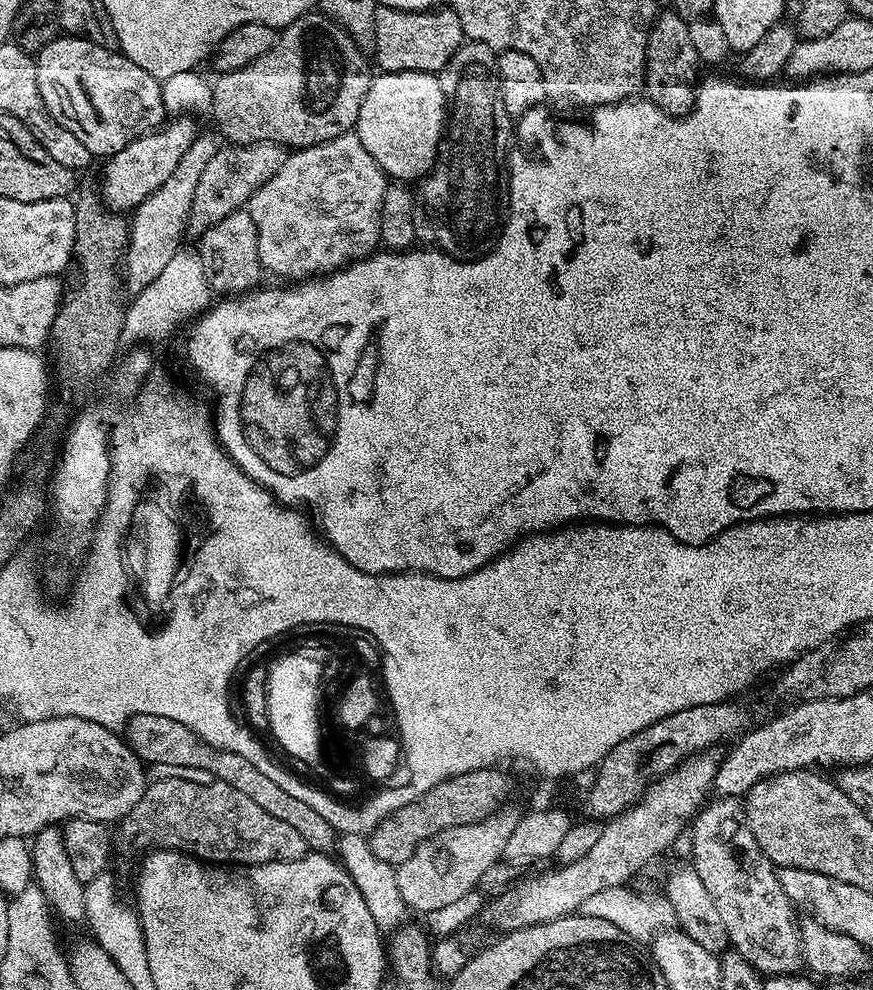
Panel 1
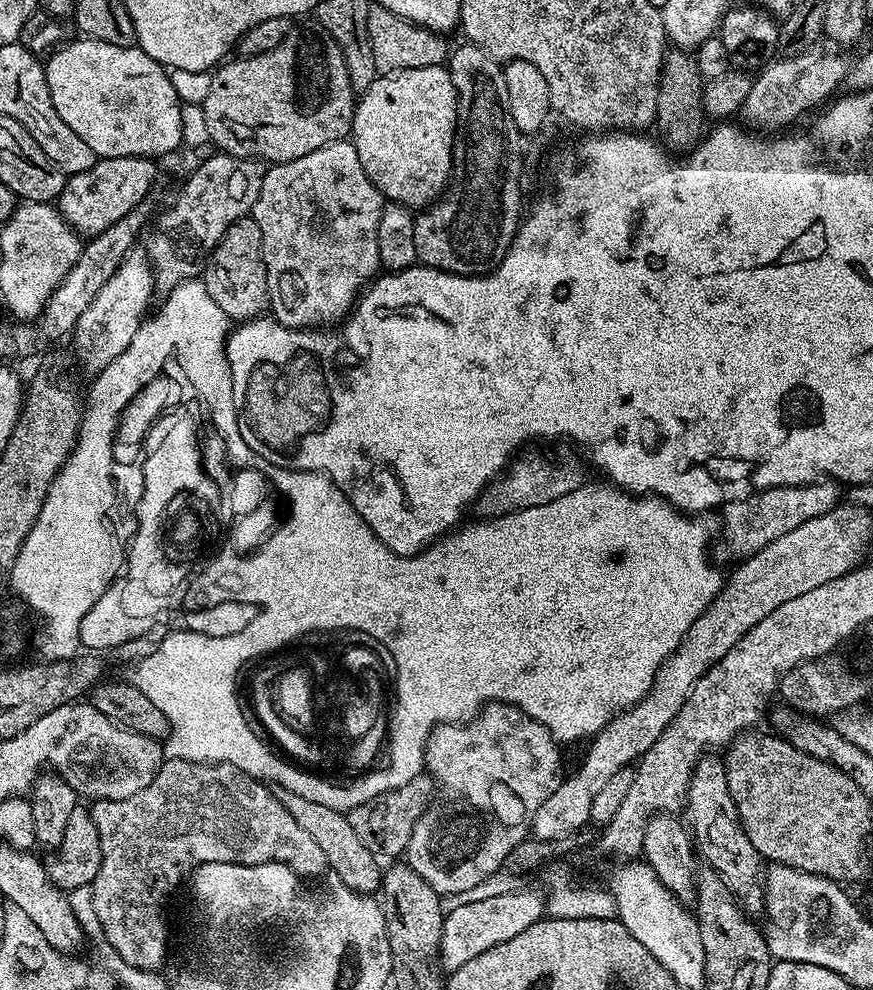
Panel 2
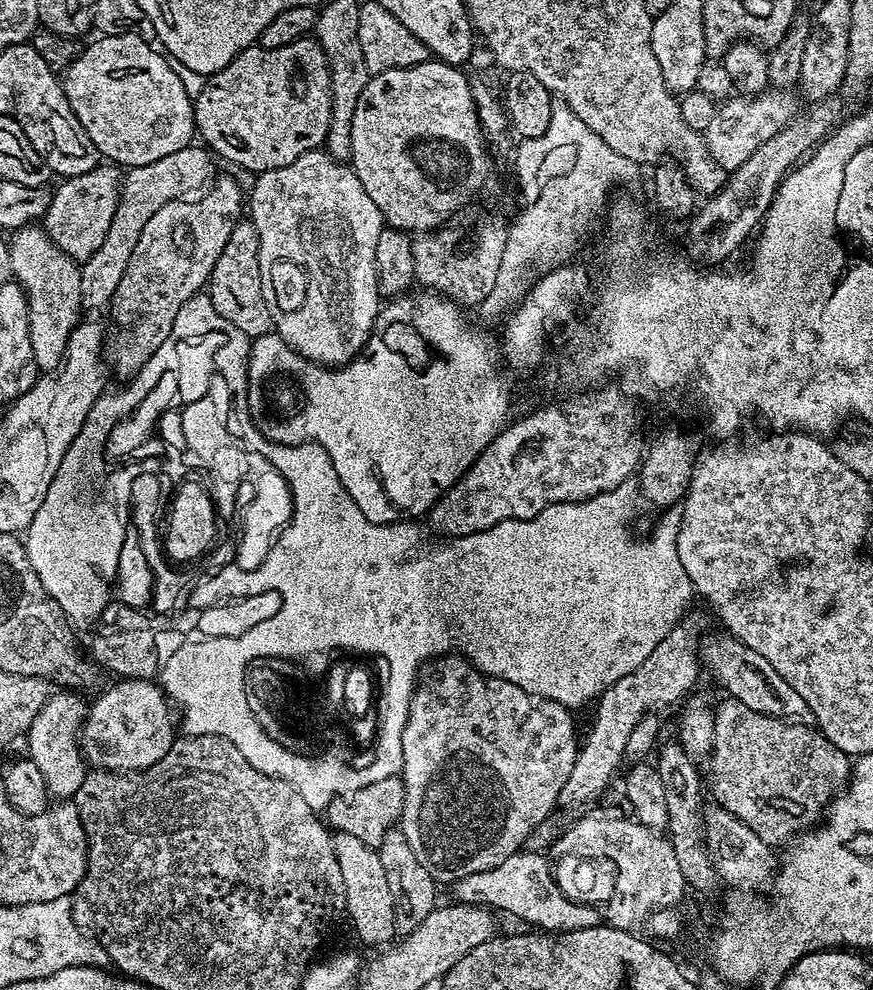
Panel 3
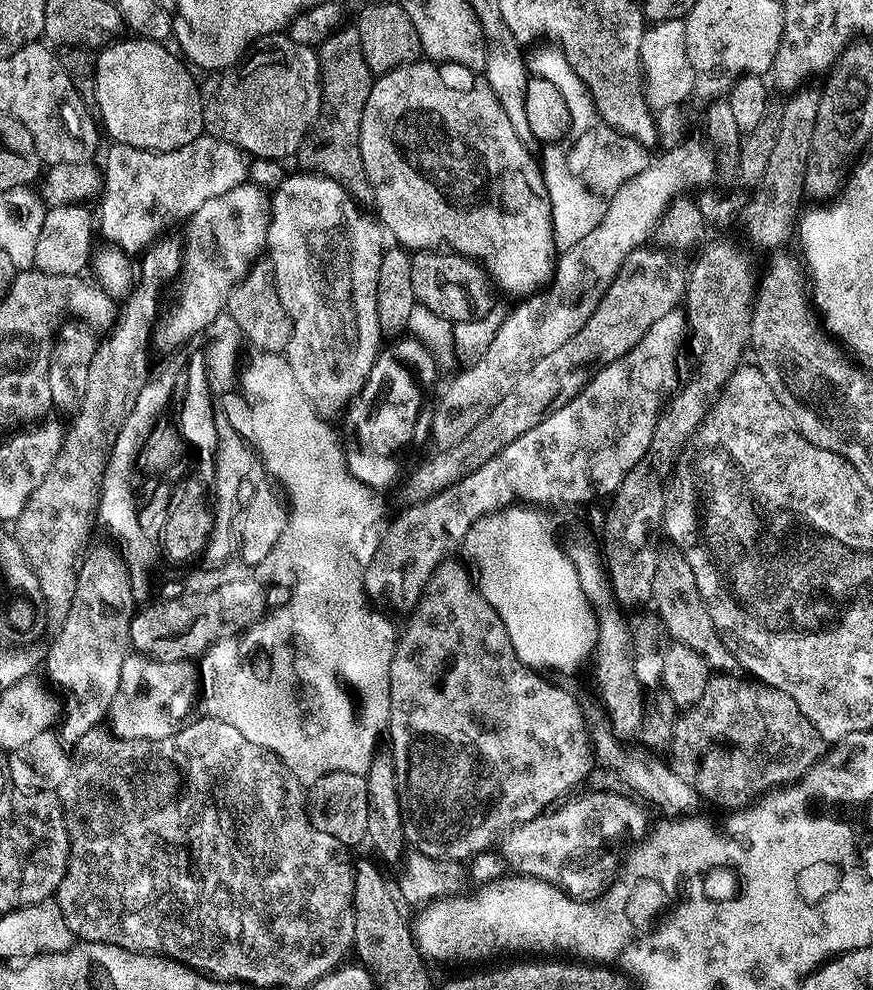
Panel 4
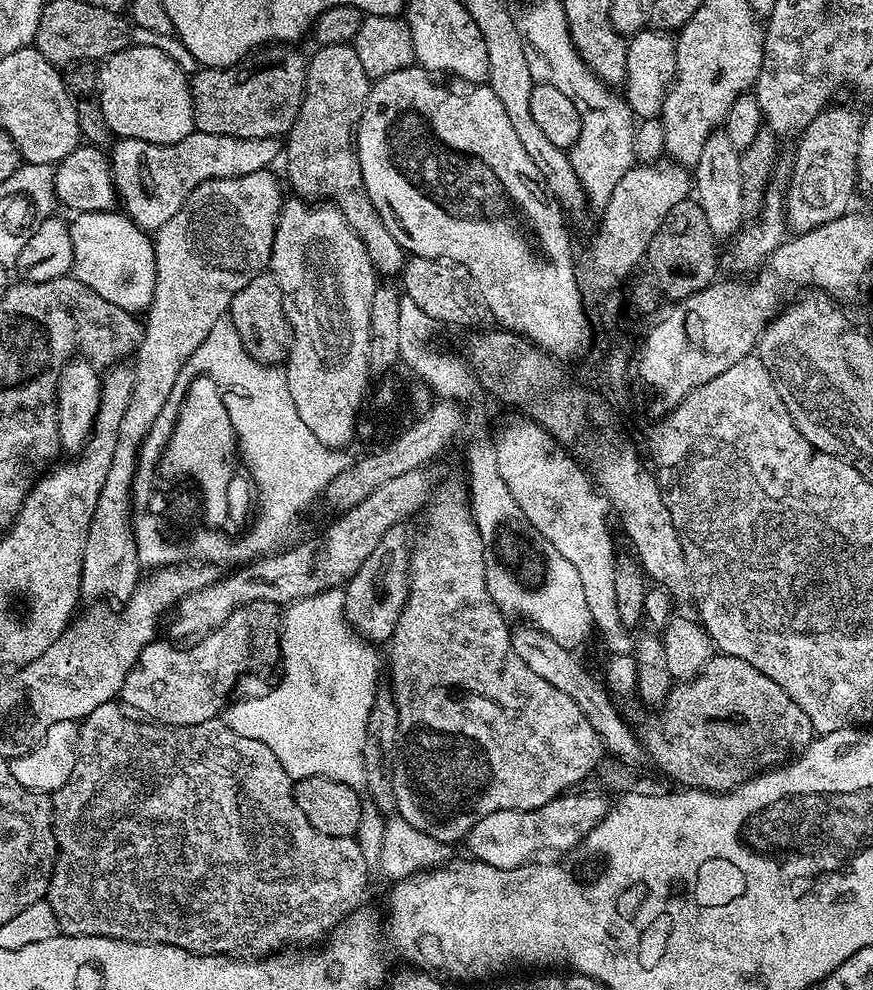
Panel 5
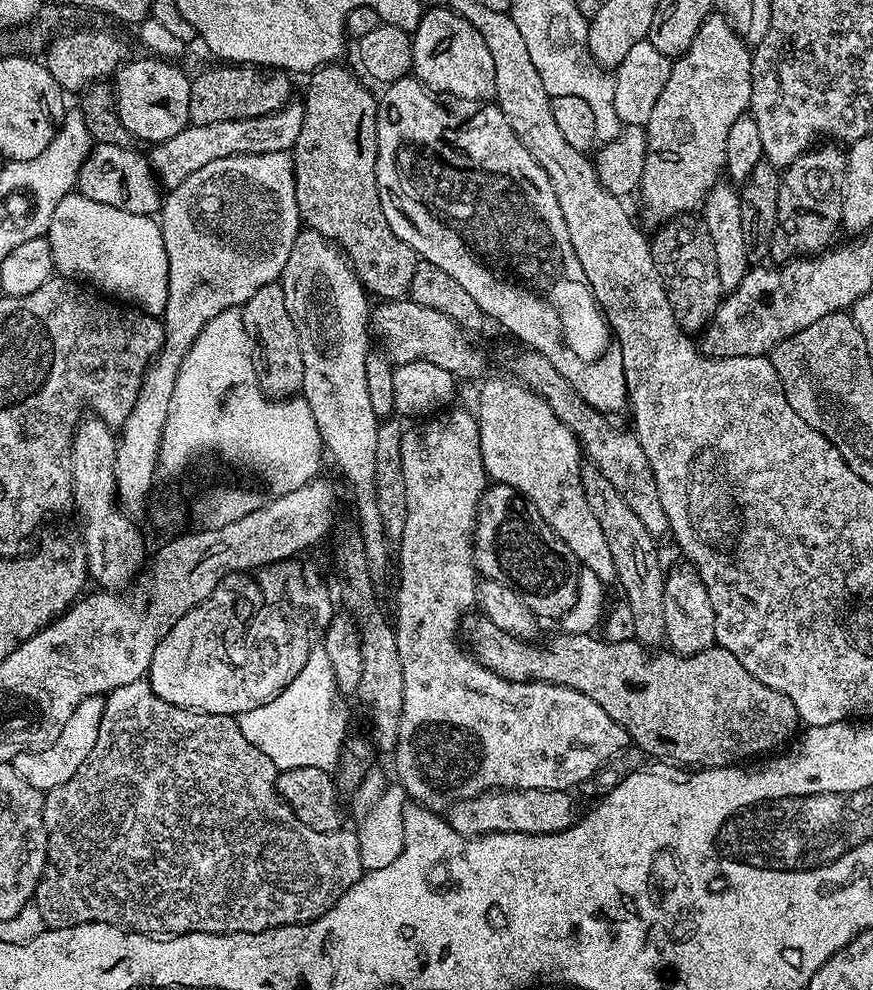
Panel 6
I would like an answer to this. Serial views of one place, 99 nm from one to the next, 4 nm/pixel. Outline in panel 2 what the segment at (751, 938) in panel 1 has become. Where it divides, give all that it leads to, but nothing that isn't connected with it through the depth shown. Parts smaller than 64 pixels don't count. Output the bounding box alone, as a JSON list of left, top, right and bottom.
[686,754,764,913]

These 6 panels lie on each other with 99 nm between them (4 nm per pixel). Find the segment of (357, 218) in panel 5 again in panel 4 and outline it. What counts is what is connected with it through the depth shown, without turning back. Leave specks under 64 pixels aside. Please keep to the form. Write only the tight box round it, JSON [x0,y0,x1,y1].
[298,26,374,197]

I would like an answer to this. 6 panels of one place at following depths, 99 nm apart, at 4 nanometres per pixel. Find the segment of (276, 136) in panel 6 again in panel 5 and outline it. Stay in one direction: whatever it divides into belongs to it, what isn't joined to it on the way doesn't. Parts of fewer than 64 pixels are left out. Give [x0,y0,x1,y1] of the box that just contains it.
[110,131,282,230]

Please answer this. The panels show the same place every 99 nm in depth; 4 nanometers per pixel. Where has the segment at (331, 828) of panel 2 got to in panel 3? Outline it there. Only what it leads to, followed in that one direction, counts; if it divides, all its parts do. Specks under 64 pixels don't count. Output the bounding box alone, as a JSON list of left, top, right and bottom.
[332,832,397,944]

